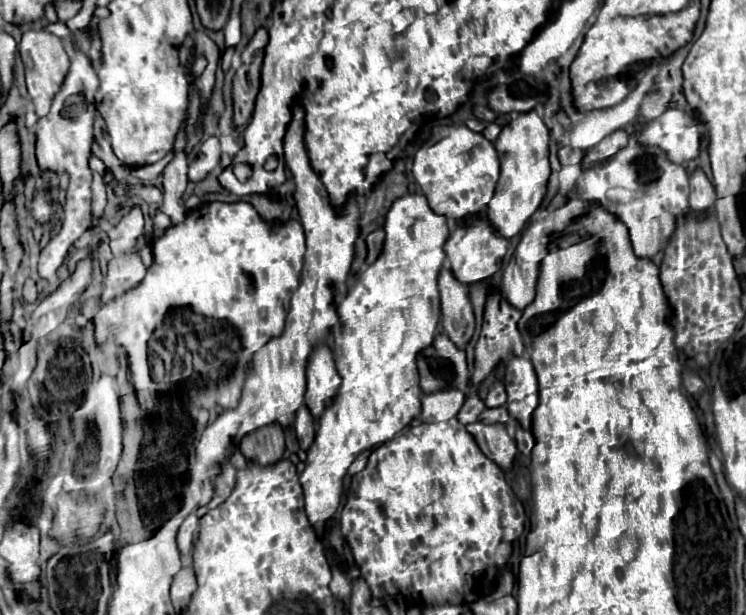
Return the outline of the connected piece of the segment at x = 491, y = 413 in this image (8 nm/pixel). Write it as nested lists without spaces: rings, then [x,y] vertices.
[[[500,406],[500,408],[486,408],[480,414],[480,420],[484,424],[506,424],[508,418],[510,418],[510,414],[508,414],[508,410],[504,406]]]

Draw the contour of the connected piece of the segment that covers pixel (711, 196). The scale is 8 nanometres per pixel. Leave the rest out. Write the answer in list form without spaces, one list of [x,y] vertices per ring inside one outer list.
[[[696,168],[690,174],[690,210],[704,212],[714,206],[716,194],[714,186],[710,184],[708,176],[702,172],[702,168]]]

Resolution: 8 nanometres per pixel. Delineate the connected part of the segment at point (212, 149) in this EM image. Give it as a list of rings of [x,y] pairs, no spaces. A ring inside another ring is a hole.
[[[210,136],[208,140],[204,140],[198,146],[196,156],[190,160],[188,178],[192,182],[200,182],[210,170],[216,168],[218,162],[220,162],[220,142],[218,142],[216,136]]]

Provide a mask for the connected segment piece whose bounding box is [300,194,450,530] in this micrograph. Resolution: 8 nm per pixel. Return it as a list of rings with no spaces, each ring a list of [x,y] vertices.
[[[404,194],[390,206],[384,222],[384,232],[386,238],[382,254],[358,276],[354,288],[338,306],[340,322],[332,328],[334,358],[336,368],[342,376],[342,384],[332,402],[318,418],[316,438],[308,448],[306,468],[300,474],[300,484],[304,488],[306,500],[306,514],[316,530],[320,530],[326,524],[326,520],[334,516],[340,504],[346,470],[356,460],[356,456],[364,450],[370,450],[392,440],[402,428],[406,428],[414,418],[420,416],[420,382],[416,370],[416,354],[424,346],[432,344],[440,320],[436,280],[446,256],[442,246],[450,234],[448,220],[432,212],[424,194]]]

